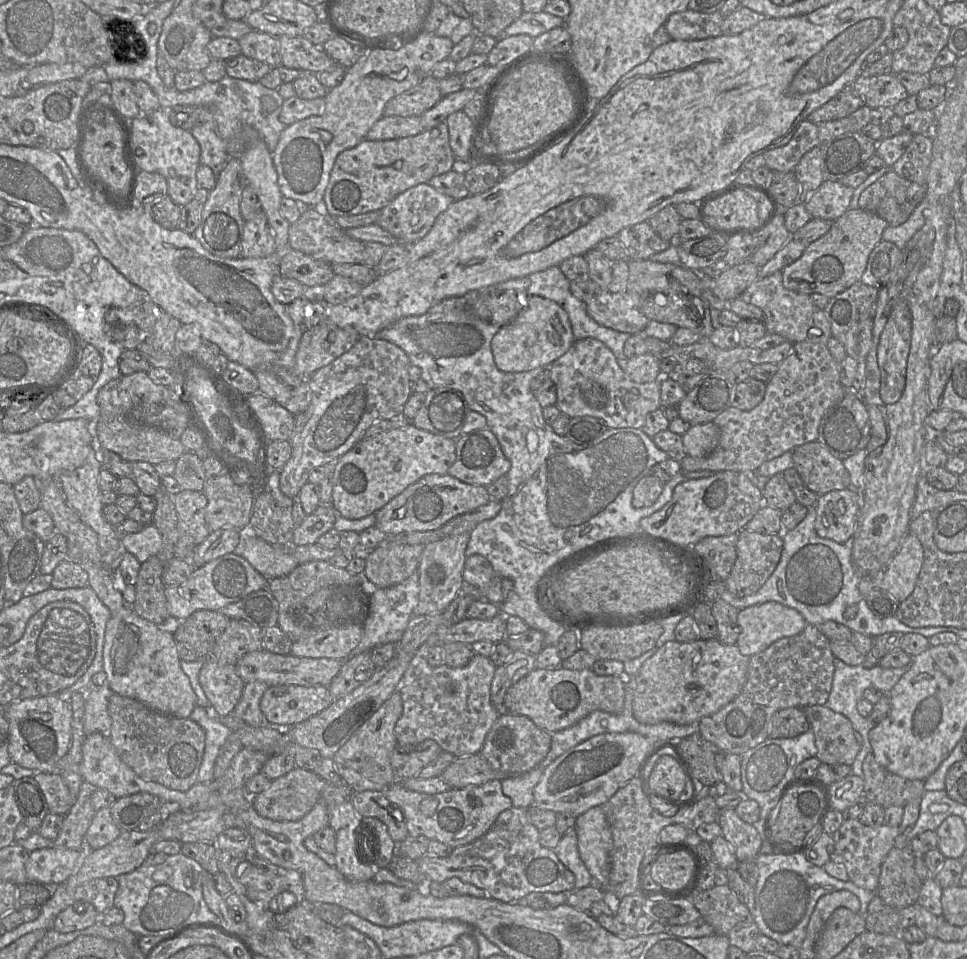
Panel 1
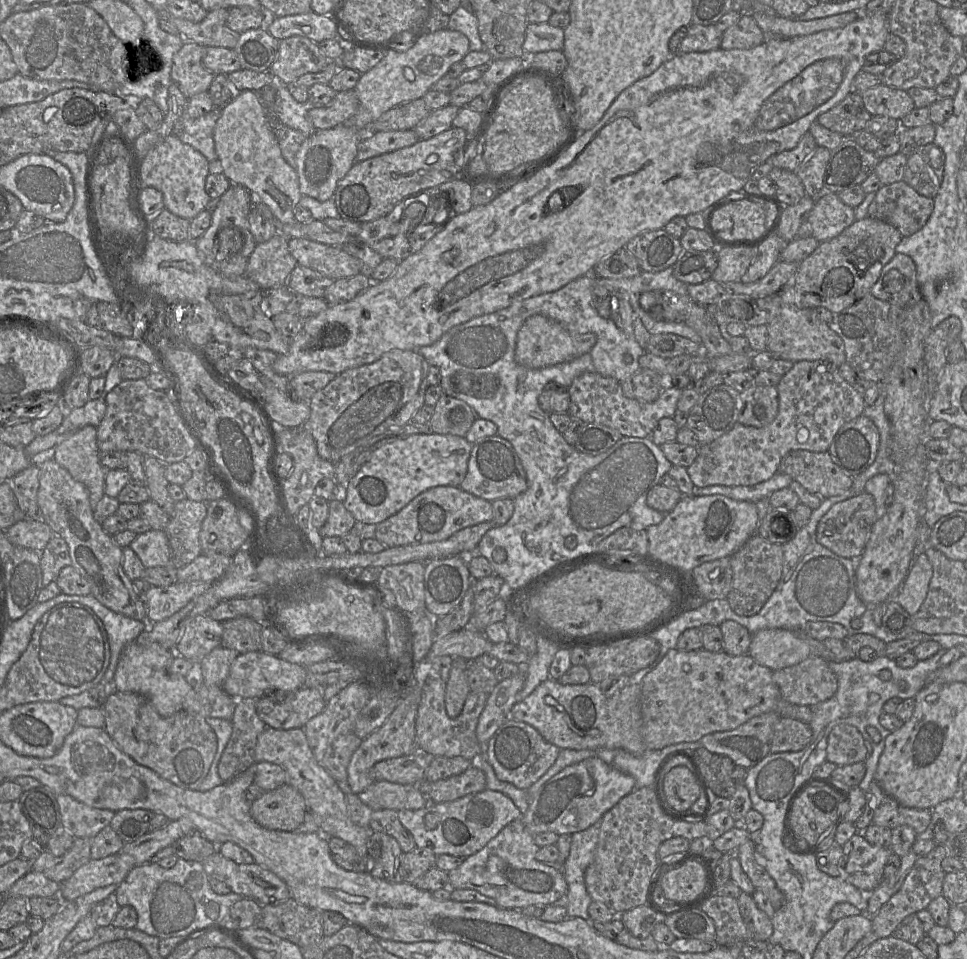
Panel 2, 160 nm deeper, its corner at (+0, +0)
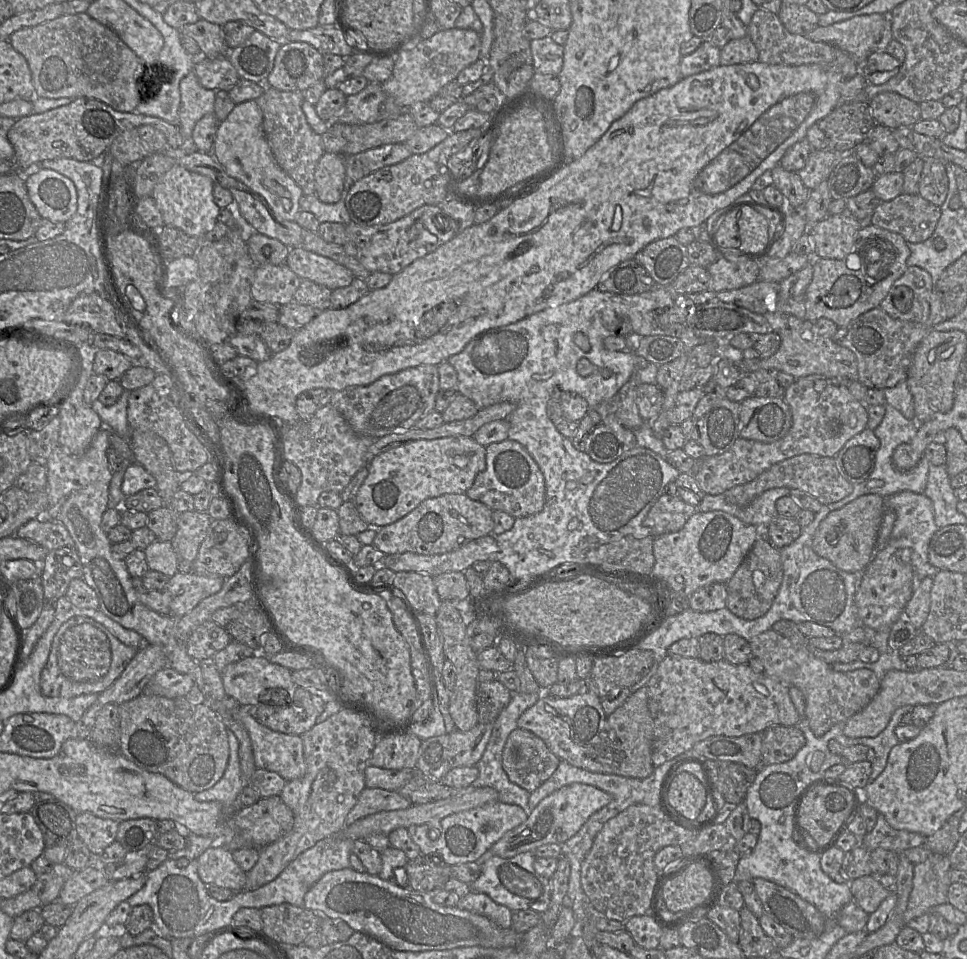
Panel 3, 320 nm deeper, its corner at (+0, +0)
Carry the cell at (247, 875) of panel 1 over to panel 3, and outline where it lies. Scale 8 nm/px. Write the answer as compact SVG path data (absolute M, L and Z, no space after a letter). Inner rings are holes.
M215 844L197 857L198 875L206 885L227 888L233 892L244 889L246 872L235 862L232 851L223 844Z

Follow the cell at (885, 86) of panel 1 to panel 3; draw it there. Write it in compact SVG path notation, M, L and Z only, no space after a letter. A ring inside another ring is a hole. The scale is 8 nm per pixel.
M880 92L869 105L875 122L891 130L913 127L921 119L919 104L896 92Z

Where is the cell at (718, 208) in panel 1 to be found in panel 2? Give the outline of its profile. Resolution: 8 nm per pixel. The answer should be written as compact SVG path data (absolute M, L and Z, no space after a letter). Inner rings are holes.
M740 201L719 208L711 225L718 238L725 242L756 242L764 228L762 208L749 201Z

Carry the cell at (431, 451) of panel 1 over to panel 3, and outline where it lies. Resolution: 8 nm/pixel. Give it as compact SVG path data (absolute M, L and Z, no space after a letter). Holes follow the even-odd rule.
M463 435L409 441L371 459L368 475L359 488L354 504L373 528L394 523L422 501L444 494L463 494L476 475L486 468L486 448L473 437Z

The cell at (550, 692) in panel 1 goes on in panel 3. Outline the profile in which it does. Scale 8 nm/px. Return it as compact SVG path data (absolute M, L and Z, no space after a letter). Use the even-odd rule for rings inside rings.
M646 685L632 693L610 715L604 712L601 698L588 690L568 698L553 697L542 692L538 701L520 715L517 723L519 728L541 738L560 760L588 771L642 779L650 776L655 769L652 762L654 723L648 708Z

